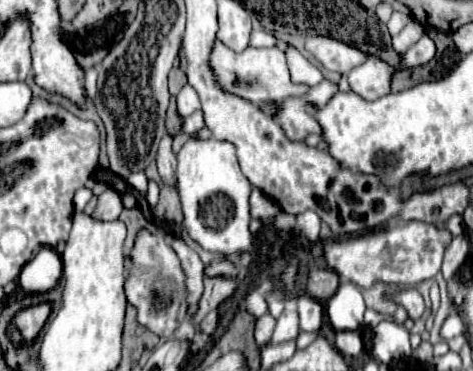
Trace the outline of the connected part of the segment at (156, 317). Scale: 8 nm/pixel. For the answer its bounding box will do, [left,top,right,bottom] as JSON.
[126,229,186,337]

